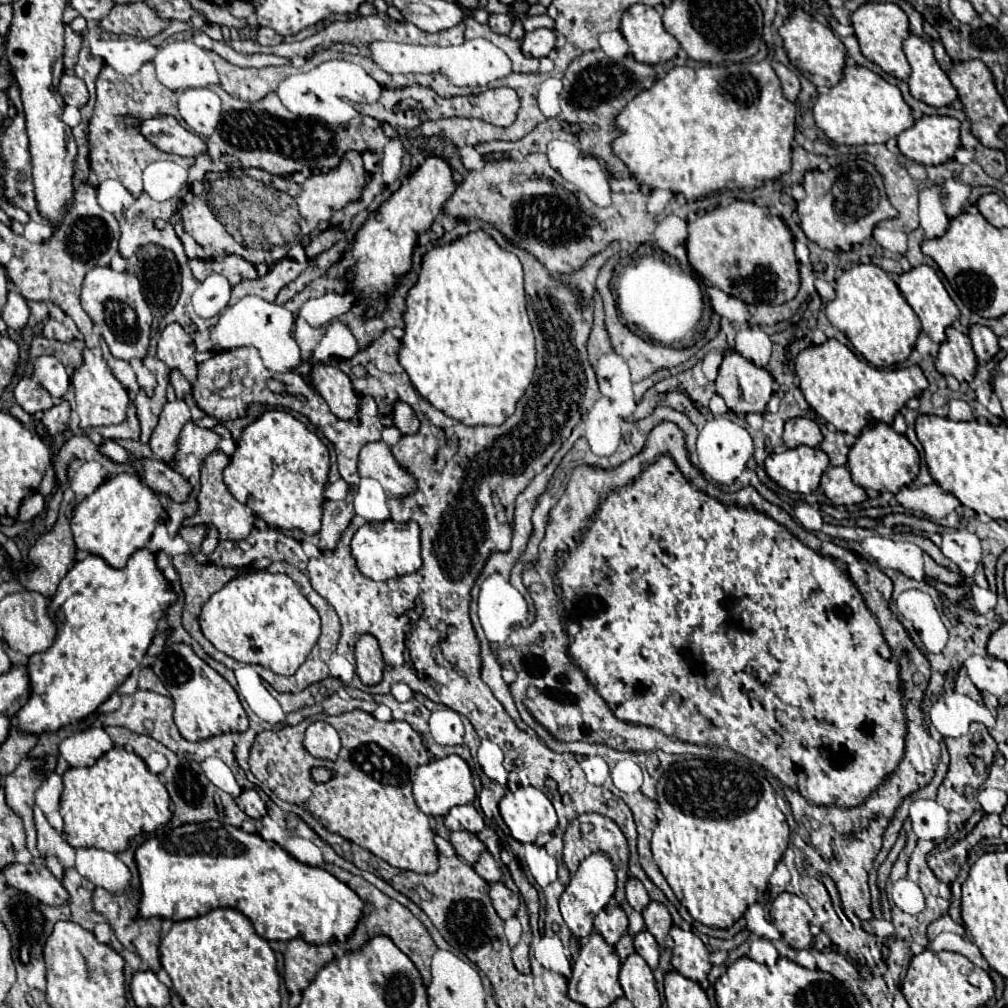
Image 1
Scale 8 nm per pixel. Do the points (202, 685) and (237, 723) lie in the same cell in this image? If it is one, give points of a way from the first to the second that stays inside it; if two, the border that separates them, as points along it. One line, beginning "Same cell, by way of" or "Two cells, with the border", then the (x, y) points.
Same cell, by way of (213, 705)

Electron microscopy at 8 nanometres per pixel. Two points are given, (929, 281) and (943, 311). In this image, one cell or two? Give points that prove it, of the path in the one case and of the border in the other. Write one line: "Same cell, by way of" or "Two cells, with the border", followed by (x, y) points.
Same cell, by way of (933, 293), (945, 309)

